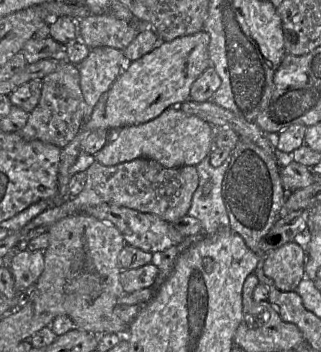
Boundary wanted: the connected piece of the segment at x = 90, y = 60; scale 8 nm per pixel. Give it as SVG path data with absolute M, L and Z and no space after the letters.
M111 47L91 49L88 56L78 65L80 88L87 105L85 122L101 96L107 92L122 71L131 61L127 60L123 51Z

